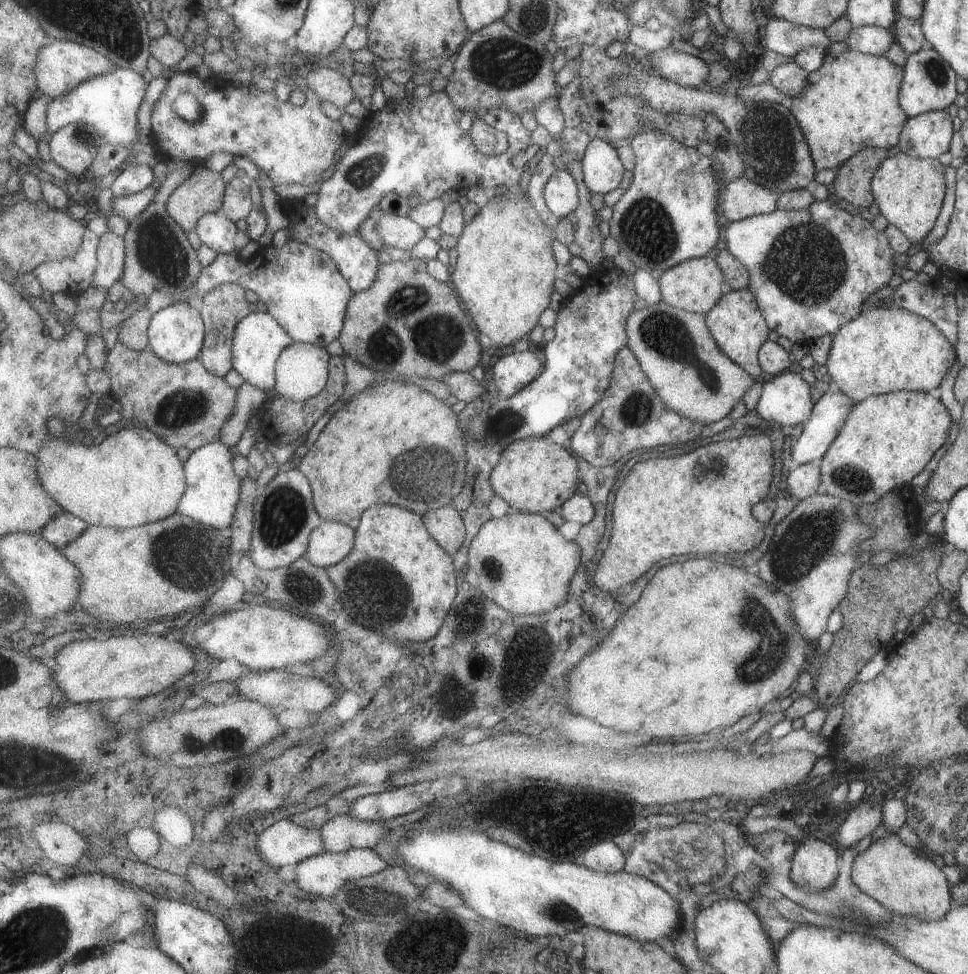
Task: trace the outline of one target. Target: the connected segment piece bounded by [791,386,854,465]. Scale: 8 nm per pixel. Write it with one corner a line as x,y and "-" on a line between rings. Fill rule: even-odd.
830,387
813,405
809,418
803,422
801,435
792,446
792,459
802,465
819,462
837,436
854,406
846,394

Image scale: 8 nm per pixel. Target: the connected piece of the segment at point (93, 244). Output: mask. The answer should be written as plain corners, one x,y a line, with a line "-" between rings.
87,230
77,256
37,266
34,274
39,278
43,291
51,294
62,292
73,297
85,293
95,282
100,241
101,237

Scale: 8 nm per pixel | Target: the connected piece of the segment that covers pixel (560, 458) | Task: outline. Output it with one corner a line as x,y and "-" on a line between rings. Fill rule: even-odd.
549,437
521,439
504,447
501,459
492,472
491,482
495,494
501,495
513,507
513,511
543,514
559,506
563,508
578,492
578,457

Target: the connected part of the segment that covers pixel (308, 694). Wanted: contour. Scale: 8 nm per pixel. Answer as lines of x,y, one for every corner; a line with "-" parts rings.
273,669
270,671
250,672
236,681
239,687
239,694
251,700
262,702
272,706
277,711
287,708
301,708
321,714
327,708
331,708
336,701
337,690
316,677
308,677
285,672
284,669

